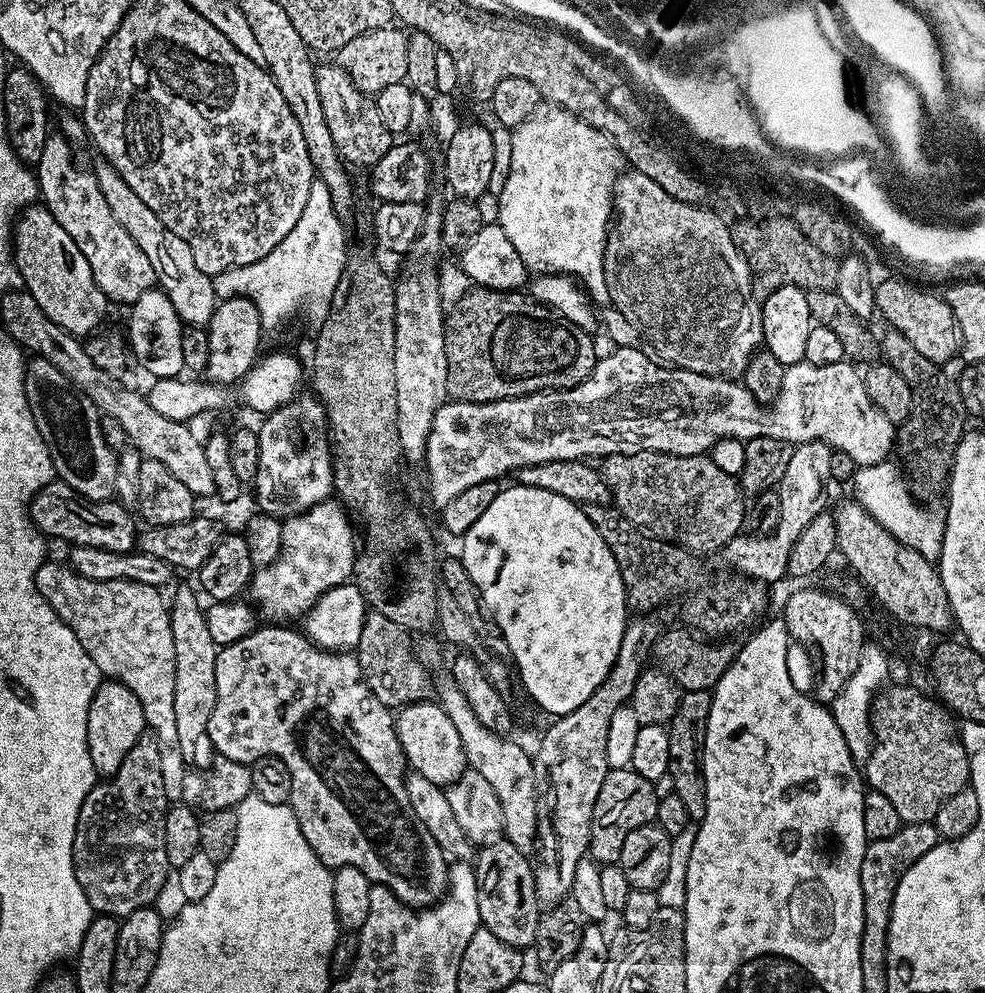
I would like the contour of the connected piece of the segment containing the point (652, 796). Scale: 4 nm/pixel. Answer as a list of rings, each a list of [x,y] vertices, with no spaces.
[[[631,766],[608,771],[602,782],[602,790],[598,790],[598,802],[594,802],[588,839],[588,856],[591,859],[601,866],[620,863],[622,845],[630,835],[630,830],[638,830],[638,826],[653,823],[656,819],[660,801],[656,788],[653,781],[642,778],[642,774],[638,774]]]

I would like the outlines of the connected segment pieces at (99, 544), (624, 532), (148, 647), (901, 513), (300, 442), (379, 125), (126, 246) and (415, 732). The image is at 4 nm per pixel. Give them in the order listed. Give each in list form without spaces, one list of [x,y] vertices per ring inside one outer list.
[[[53,482],[41,490],[30,505],[32,524],[45,537],[57,536],[69,540],[69,545],[97,548],[111,552],[131,552],[138,544],[138,527],[132,521],[133,513],[115,499],[85,500],[73,488]]]
[[[593,507],[588,517],[594,530],[598,530],[602,537],[602,542],[606,542],[610,554],[614,554],[614,562],[618,562],[624,596],[633,613],[648,614],[663,600],[676,600],[684,596],[684,616],[689,620],[689,625],[700,624],[699,631],[709,637],[728,638],[731,632],[738,631],[747,620],[754,619],[768,604],[769,589],[761,581],[749,580],[747,576],[739,574],[711,576],[704,572],[703,566],[696,561],[699,559],[688,549],[640,531],[615,507]]]
[[[46,562],[36,571],[36,589],[46,602],[74,630],[82,650],[94,658],[101,677],[116,680],[127,686],[142,706],[147,731],[158,742],[158,759],[162,761],[162,786],[166,786],[169,801],[176,802],[184,794],[184,773],[186,765],[182,749],[178,746],[178,730],[174,715],[174,634],[168,617],[170,608],[163,600],[161,589],[151,588],[142,582],[129,580],[95,580],[75,567]]]
[[[887,460],[878,464],[861,465],[852,479],[855,501],[875,518],[884,529],[894,534],[900,542],[916,550],[923,557],[937,561],[944,537],[944,512],[918,504],[911,492],[903,471]]]
[[[304,400],[301,404],[292,402],[283,410],[270,412],[263,417],[264,425],[259,425],[258,435],[260,438],[260,457],[258,458],[258,474],[254,481],[256,488],[256,500],[259,511],[287,518],[297,516],[299,512],[306,512],[315,504],[322,504],[333,495],[332,486],[332,449],[329,441],[324,440],[318,433],[312,432],[308,424],[304,424],[312,416],[312,404]]]
[[[336,62],[316,68],[316,86],[318,98],[322,102],[322,114],[326,117],[326,126],[334,137],[334,146],[338,146],[338,154],[345,165],[353,169],[371,170],[378,158],[391,150],[394,143],[394,134],[386,126],[386,122],[382,122],[382,114],[378,114],[375,99],[361,90],[350,78],[348,71]]]
[[[50,134],[46,138],[46,146],[42,146],[42,158],[34,165],[39,199],[43,207],[48,208],[50,214],[54,214],[54,218],[58,218],[62,230],[66,230],[66,234],[74,238],[78,250],[82,250],[82,255],[86,257],[86,262],[90,262],[90,274],[94,274],[98,290],[102,290],[102,294],[113,305],[130,306],[135,300],[142,298],[142,294],[157,287],[156,271],[154,266],[150,266],[150,258],[142,254],[138,242],[134,242],[134,238],[130,238],[130,234],[126,234],[126,230],[118,226],[118,218],[110,214],[110,205],[106,202],[106,198],[102,198],[102,190],[96,181],[95,171],[88,169],[87,172],[86,169],[80,168],[71,147],[73,148],[73,145],[63,134]]]
[[[423,700],[417,704],[405,704],[396,716],[398,742],[404,751],[407,767],[412,772],[430,778],[430,782],[447,786],[468,768],[468,759],[462,750],[462,738],[458,738],[458,729],[450,722],[450,714],[432,700]]]

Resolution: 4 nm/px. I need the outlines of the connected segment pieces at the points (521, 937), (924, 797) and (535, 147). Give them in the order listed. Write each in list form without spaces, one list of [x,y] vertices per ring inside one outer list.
[[[506,839],[489,841],[475,855],[476,897],[481,925],[502,942],[521,950],[533,947],[537,936],[540,903],[536,896],[535,869],[531,859]]]
[[[896,684],[893,688],[885,687],[875,693],[874,707],[870,713],[874,743],[862,772],[867,787],[891,802],[904,824],[932,822],[935,821],[938,806],[942,806],[950,794],[958,794],[958,790],[969,787],[968,755],[949,709],[939,699],[931,695],[923,696],[925,693],[921,689],[904,684]]]
[[[555,106],[537,107],[511,131],[513,154],[510,155],[509,177],[499,196],[500,228],[506,230],[506,238],[510,238],[514,250],[533,273],[573,277],[593,303],[607,303],[609,290],[604,281],[604,247],[614,216],[614,185],[622,168],[620,152],[606,133],[594,130],[594,126]]]

